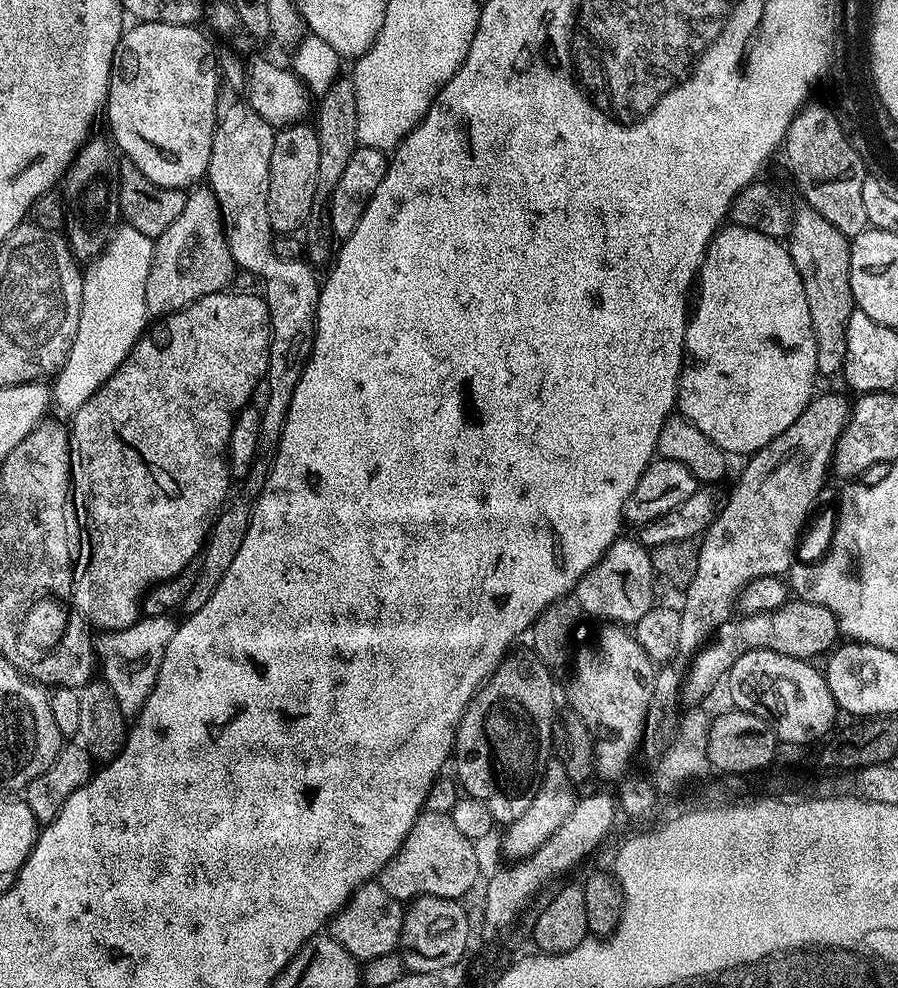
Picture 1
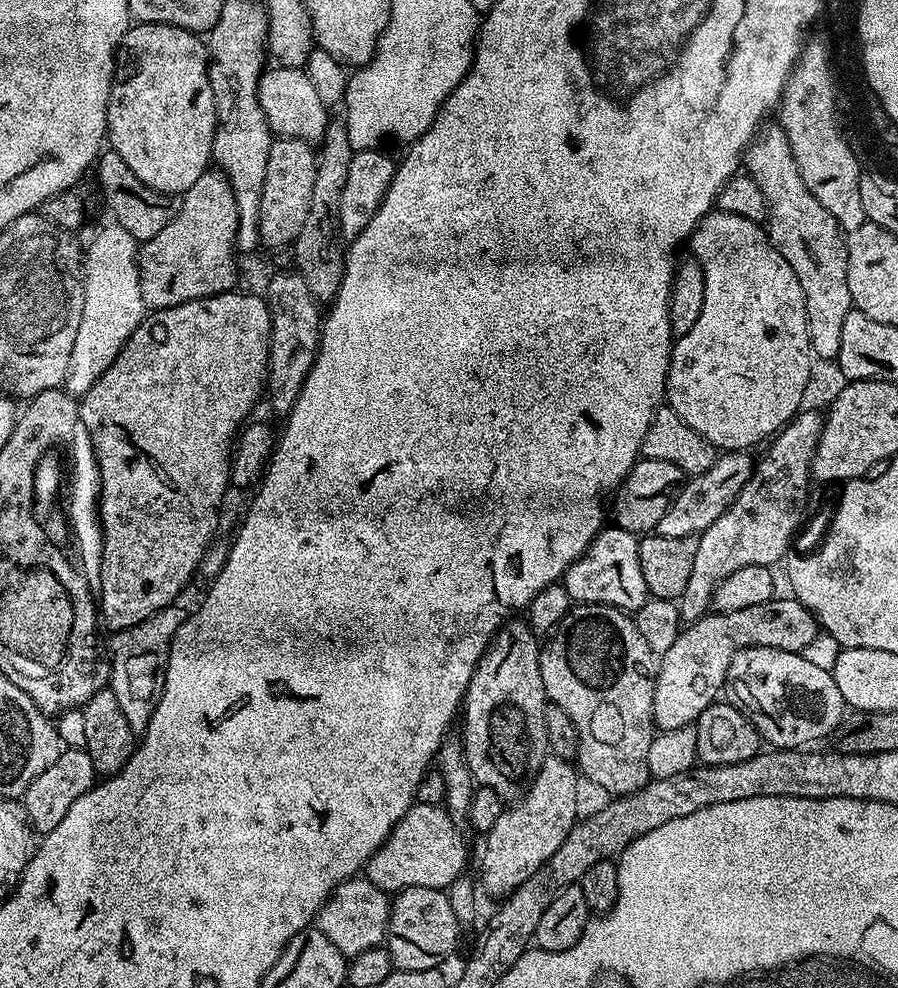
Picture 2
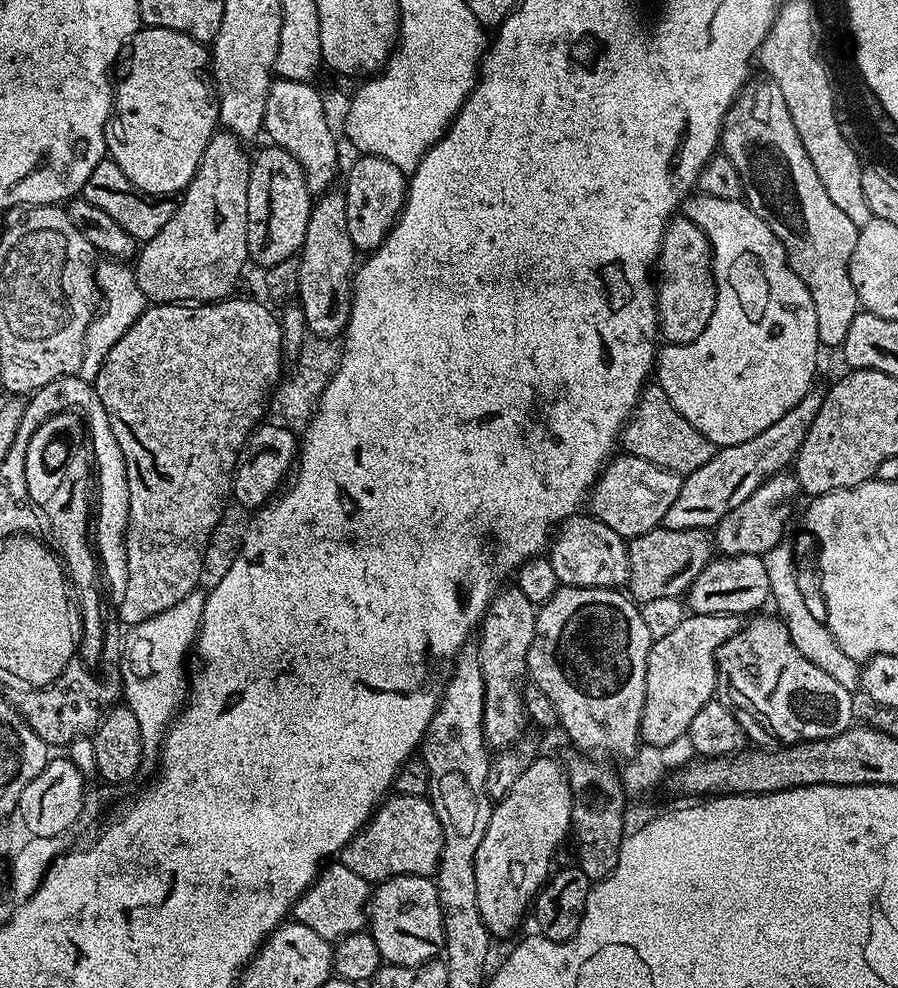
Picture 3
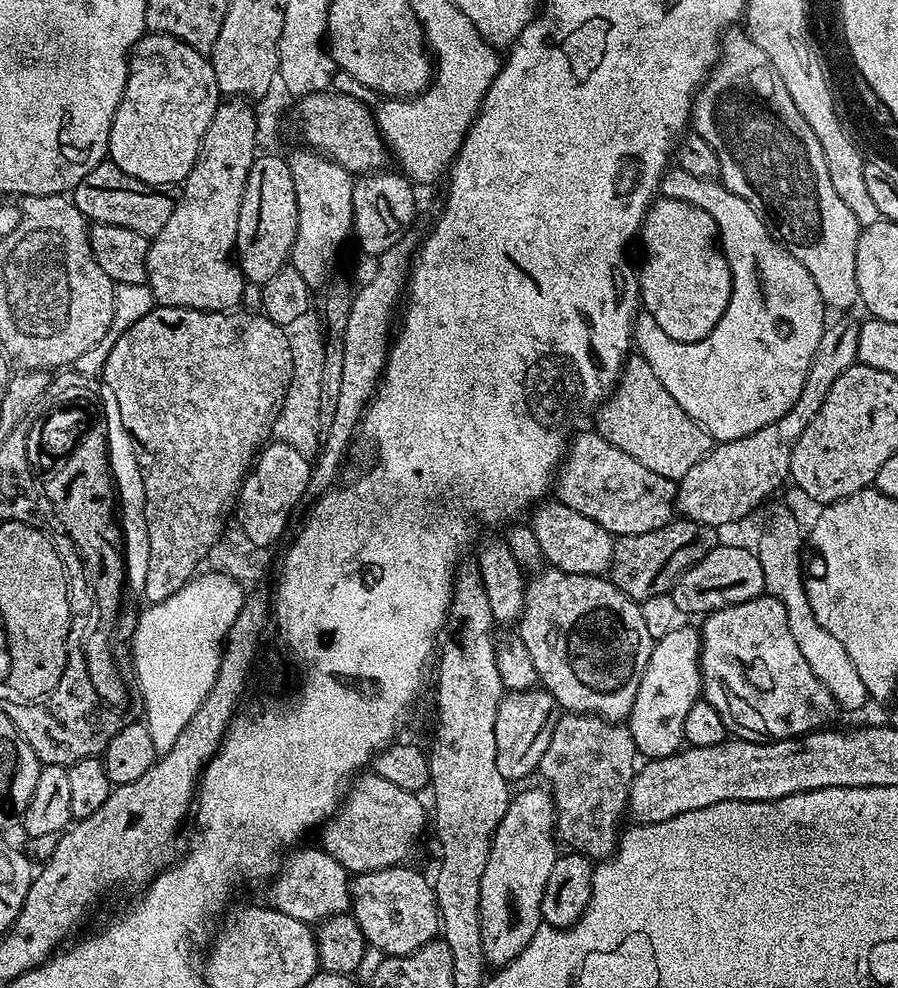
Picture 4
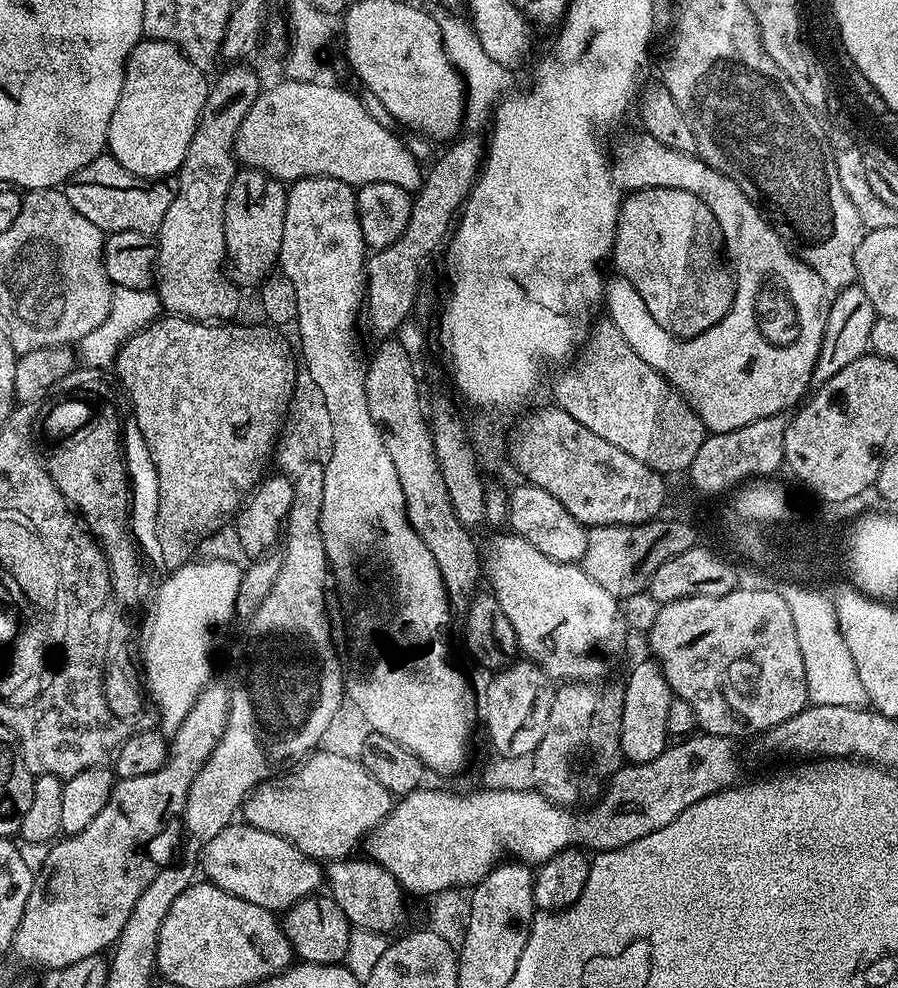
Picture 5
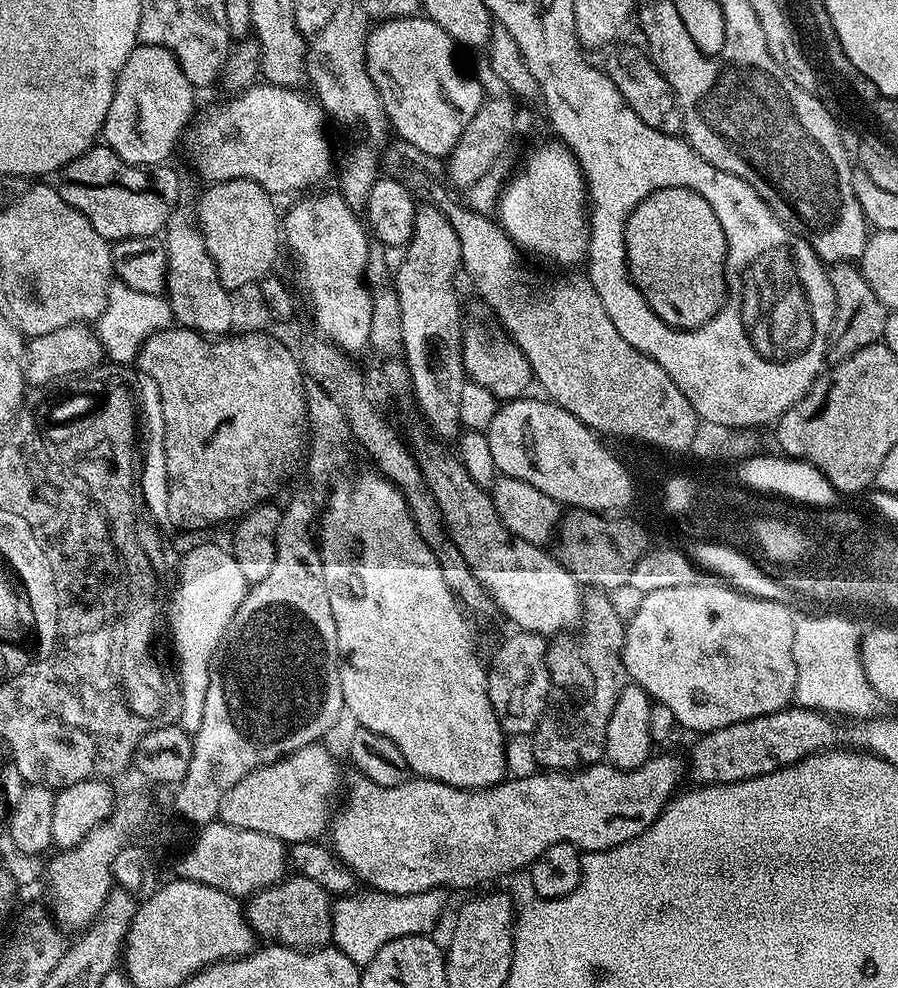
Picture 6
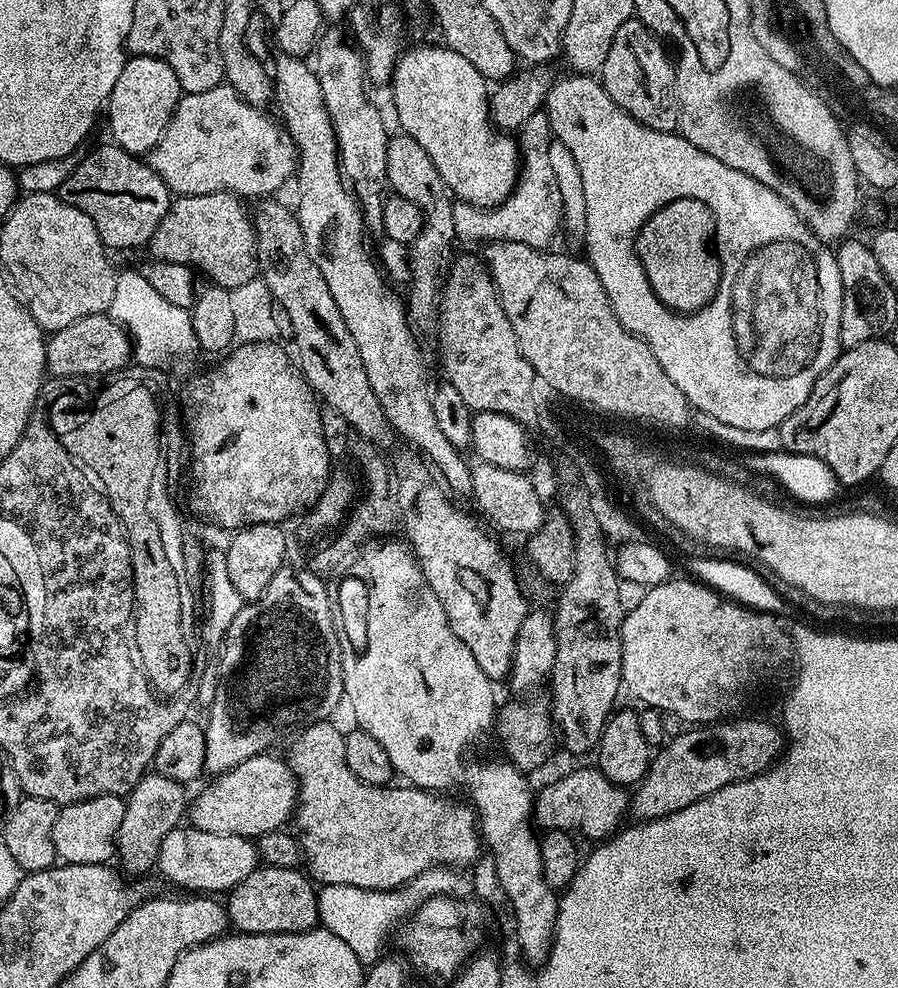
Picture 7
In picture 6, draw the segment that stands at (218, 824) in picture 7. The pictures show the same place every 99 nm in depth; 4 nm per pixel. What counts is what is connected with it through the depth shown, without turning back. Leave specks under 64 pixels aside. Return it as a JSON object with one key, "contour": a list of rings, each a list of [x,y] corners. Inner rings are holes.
{"contour":[[[317,742],[306,746],[302,750],[292,752],[289,756],[283,756],[272,764],[262,766],[236,786],[225,796],[219,812],[219,823],[238,826],[242,830],[258,830],[258,834],[270,834],[274,838],[284,841],[291,846],[303,840],[319,841],[320,836],[329,831],[330,821],[334,815],[332,803],[336,800],[336,780],[338,784],[338,772],[336,776],[336,760],[324,749],[323,743]]]}

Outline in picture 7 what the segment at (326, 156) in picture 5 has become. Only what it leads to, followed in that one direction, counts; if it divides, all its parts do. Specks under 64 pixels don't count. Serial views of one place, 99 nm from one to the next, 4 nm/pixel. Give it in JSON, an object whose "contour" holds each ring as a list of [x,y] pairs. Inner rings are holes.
{"contour":[[[227,82],[214,86],[214,90],[202,90],[202,94],[181,95],[162,138],[147,153],[146,163],[160,175],[162,182],[166,182],[168,189],[182,196],[234,192],[241,198],[271,197],[268,196],[271,192],[293,179],[298,157],[287,131],[264,111],[263,107],[247,104]]]}

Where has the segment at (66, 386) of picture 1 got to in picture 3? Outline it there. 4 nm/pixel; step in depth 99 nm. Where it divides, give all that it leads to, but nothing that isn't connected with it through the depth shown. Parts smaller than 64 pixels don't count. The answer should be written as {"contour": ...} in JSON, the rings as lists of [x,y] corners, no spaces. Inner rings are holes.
{"contour":[[[111,258],[101,259],[96,266],[96,287],[102,297],[102,303],[86,330],[84,357],[79,371],[79,375],[89,382],[95,381],[98,370],[103,366],[106,354],[110,354],[114,342],[118,342],[118,338],[122,338],[122,334],[126,334],[126,330],[134,326],[134,322],[144,313],[146,307],[142,290],[138,290],[135,271],[127,263]]]}

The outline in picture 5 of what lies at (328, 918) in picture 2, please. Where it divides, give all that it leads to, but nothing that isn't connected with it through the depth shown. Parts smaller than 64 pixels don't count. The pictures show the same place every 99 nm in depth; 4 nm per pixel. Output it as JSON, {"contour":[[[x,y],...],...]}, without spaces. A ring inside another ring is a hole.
{"contour":[[[231,822],[206,843],[202,876],[207,883],[226,890],[226,894],[246,898],[246,902],[254,902],[254,906],[262,906],[277,914],[313,895],[316,887],[322,884],[321,865],[302,854],[298,846],[286,842],[286,838],[278,834],[258,830],[243,822]]]}

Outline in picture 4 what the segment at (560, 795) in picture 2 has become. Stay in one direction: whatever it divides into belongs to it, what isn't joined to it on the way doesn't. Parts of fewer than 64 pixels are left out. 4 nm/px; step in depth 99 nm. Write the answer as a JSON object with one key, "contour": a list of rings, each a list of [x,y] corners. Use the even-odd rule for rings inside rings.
{"contour":[[[543,787],[540,788],[528,788],[517,796],[515,793],[509,799],[506,814],[498,822],[496,832],[492,836],[490,854],[486,858],[486,870],[482,870],[482,886],[480,887],[482,950],[485,965],[492,967],[493,964],[493,969],[496,970],[503,968],[518,954],[522,954],[524,947],[542,926],[540,919],[542,890],[546,890],[546,878],[550,878],[550,870],[554,870],[558,844],[554,839],[556,807],[552,801],[552,794]]]}

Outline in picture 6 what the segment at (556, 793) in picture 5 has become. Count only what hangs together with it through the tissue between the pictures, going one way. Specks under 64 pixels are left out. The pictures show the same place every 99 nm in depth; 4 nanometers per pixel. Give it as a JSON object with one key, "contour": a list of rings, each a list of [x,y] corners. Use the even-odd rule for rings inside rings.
{"contour":[[[588,590],[582,596],[580,623],[575,630],[551,637],[548,645],[548,673],[552,681],[548,691],[548,701],[544,715],[531,733],[534,758],[541,769],[553,772],[575,772],[589,768],[592,764],[605,759],[606,726],[610,726],[610,714],[614,714],[614,705],[618,703],[618,694],[630,683],[628,671],[624,665],[624,629],[626,622],[618,618],[610,602],[608,592]]]}

